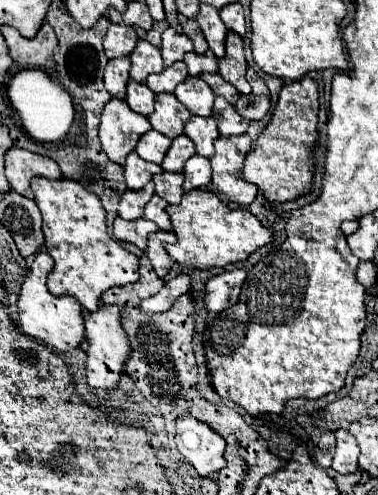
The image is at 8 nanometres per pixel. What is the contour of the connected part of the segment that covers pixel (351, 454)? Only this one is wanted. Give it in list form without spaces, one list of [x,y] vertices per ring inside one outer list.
[[[348,429],[336,431],[336,453],[332,461],[332,469],[338,473],[352,473],[358,469],[358,445]]]

